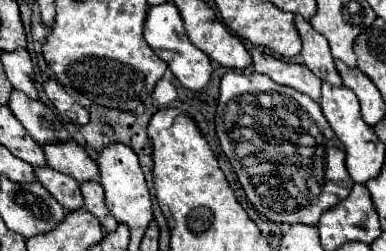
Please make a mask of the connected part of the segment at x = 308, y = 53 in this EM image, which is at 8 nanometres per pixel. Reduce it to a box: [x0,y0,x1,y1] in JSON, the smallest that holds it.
[295,16,343,86]

